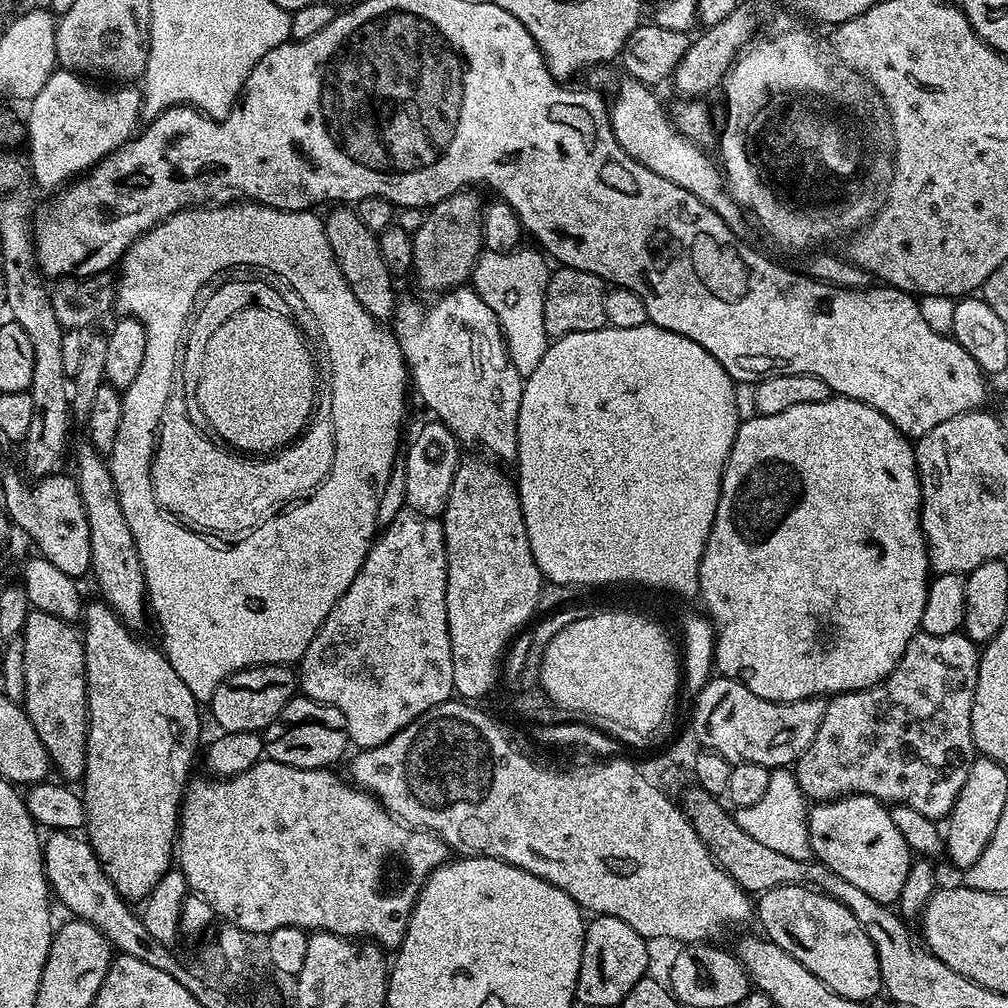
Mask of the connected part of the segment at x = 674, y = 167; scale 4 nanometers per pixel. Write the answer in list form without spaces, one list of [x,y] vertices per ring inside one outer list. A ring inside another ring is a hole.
[[[631,78],[624,80],[616,97],[610,100],[612,133],[620,149],[654,174],[674,182],[674,186],[690,190],[690,194],[702,202],[708,204],[712,200],[726,200],[726,184],[714,160],[712,165],[711,158],[672,125],[671,118],[664,113],[659,98],[652,93],[655,91],[649,85]]]

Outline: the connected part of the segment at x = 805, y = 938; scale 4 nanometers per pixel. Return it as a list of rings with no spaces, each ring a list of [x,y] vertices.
[[[783,884],[763,893],[759,900],[758,920],[760,916],[763,935],[806,966],[806,970],[819,978],[825,987],[861,1002],[881,995],[876,951],[858,918],[850,914],[846,905],[825,892],[802,884]]]

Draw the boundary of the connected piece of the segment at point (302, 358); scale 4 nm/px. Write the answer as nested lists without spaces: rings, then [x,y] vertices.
[[[237,307],[226,322],[209,333],[206,354],[199,369],[200,377],[194,382],[195,407],[196,404],[200,407],[201,414],[225,445],[244,454],[272,454],[293,443],[305,431],[318,400],[312,352],[303,334],[290,321],[284,320],[282,313],[272,308]]]

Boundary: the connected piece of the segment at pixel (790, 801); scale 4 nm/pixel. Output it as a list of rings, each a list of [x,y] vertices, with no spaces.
[[[785,766],[771,769],[762,798],[752,806],[737,809],[734,815],[742,830],[757,839],[762,846],[796,861],[809,861],[813,857],[809,840],[809,811],[807,797],[798,786],[795,773]]]

